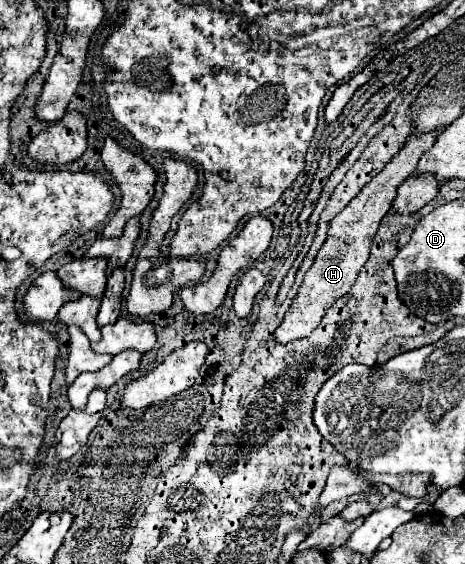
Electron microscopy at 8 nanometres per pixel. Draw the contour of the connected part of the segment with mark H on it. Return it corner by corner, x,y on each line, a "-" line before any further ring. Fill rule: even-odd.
424,132
424,134
412,136
402,146
402,150
392,158
392,162
388,162
384,166
384,170
378,176
374,176
362,188
362,192
330,222
328,238
326,238
324,246
320,248
312,268
308,270
308,274
304,278
304,284
302,284
302,288
298,292
298,298
292,302
290,310
284,316
282,326
274,334
276,342
288,344
292,340
306,338
320,324
320,320
324,318
328,308
354,286
354,282
358,278
358,272
362,270
362,266
368,260
370,244
372,244
372,238
376,236
380,220
388,214
388,210
392,206
392,200
396,198
398,186
408,176
414,174
414,170
418,166
418,160
422,158
422,154
426,150
432,148
432,144
436,142
436,136
438,136
438,132

